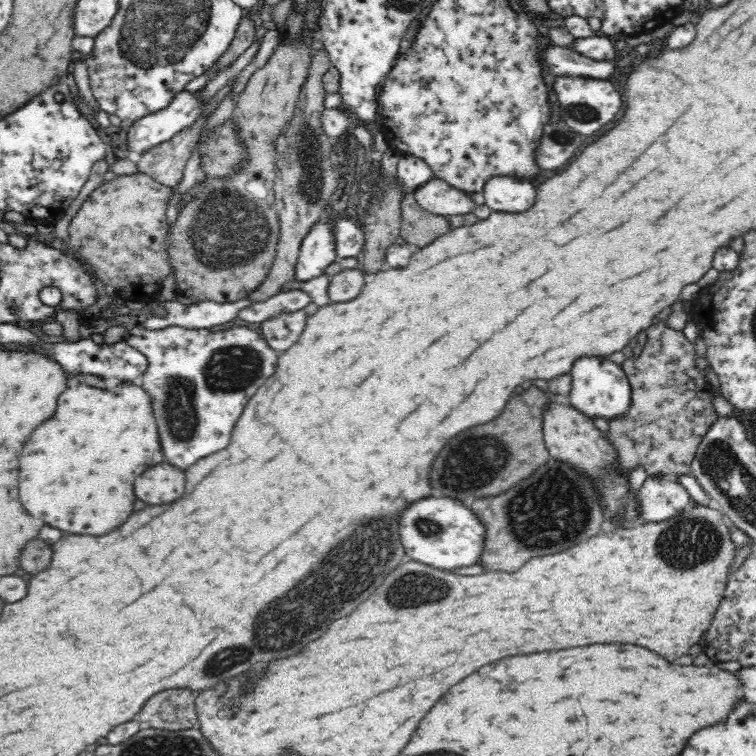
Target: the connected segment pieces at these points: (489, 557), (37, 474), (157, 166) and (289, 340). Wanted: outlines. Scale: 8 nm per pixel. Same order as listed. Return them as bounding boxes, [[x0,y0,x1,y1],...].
[[470,457,604,572],[20,381,166,536],[137,112,206,187],[260,309,308,351]]

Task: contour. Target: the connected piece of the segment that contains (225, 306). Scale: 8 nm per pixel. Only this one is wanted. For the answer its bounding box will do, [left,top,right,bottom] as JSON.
[140,297,254,330]

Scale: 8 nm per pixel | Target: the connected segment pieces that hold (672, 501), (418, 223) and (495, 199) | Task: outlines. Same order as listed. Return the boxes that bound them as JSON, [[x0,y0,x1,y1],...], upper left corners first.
[[635,477,690,522],[399,192,450,246],[483,175,536,212]]

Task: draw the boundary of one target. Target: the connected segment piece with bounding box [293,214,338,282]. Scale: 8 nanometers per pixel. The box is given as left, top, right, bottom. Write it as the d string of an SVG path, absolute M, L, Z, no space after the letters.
M334 214L325 222L318 220L302 240L294 271L296 282L306 282L324 274L327 266L338 260L332 227L337 221Z

